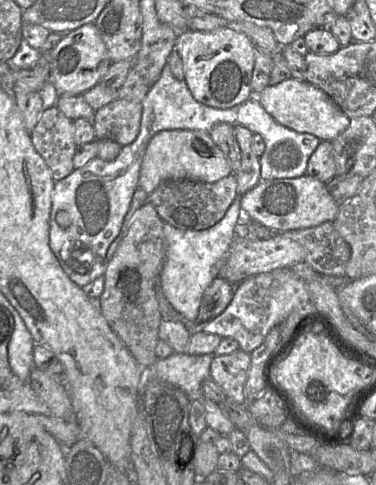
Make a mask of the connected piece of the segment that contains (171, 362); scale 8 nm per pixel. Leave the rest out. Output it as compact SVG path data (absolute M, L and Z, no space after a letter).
M173 352L167 358L156 360L156 377L177 386L188 396L195 397L199 395L203 381L210 377L214 356Z

